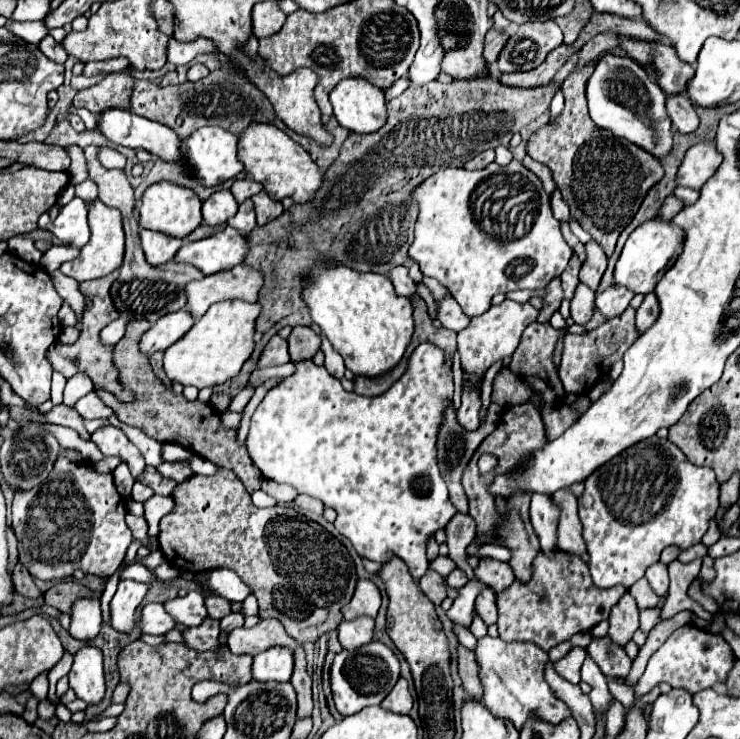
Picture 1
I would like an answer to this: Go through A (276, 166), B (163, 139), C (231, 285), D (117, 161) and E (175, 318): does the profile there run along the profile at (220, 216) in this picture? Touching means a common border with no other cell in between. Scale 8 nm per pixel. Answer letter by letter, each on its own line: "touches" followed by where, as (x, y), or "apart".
A: apart
B: apart
C: apart
D: apart
E: apart

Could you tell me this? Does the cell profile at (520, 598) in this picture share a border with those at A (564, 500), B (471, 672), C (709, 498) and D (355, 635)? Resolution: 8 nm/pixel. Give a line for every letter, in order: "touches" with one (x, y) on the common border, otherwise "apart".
A: touches (573, 555)
B: apart
C: touches (602, 587)
D: apart

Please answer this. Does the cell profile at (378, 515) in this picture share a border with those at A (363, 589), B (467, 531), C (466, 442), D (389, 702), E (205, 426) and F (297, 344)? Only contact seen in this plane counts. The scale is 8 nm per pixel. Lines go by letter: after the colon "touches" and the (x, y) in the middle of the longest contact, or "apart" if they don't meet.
A: apart
B: touches (450, 520)
C: touches (438, 465)
D: apart
E: touches (252, 463)
F: touches (302, 360)

